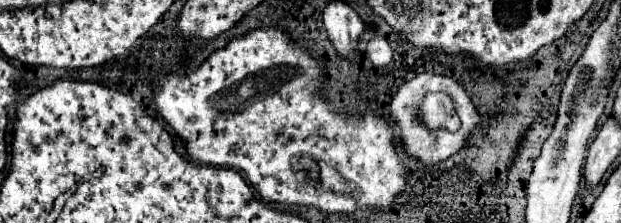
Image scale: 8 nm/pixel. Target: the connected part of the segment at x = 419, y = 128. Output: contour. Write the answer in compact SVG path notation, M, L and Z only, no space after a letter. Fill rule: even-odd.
M420 74L420 76L416 76L416 78L412 78L410 82L406 82L406 84L396 92L396 96L392 98L392 102L390 102L390 114L392 114L392 118L398 122L398 130L400 130L402 142L404 142L404 146L406 146L406 152L408 152L410 156L418 158L418 160L420 160L422 164L426 164L426 166L432 166L432 164L442 162L442 160L450 158L452 154L456 154L456 152L464 146L464 142L466 142L466 138L470 136L472 128L480 122L480 116L478 116L476 108L472 106L468 94L464 92L464 88L462 88L456 80L446 78L446 76L436 76L436 74ZM428 92L444 92L444 94L450 94L450 98L452 98L452 102L454 102L454 110L456 110L456 114L458 114L460 120L462 120L460 132L456 132L456 134L452 134L452 132L448 132L448 130L436 130L436 132L434 132L434 130L426 130L426 124L424 124L424 122L418 122L418 106L420 106L420 102L422 102L424 94L428 94Z

